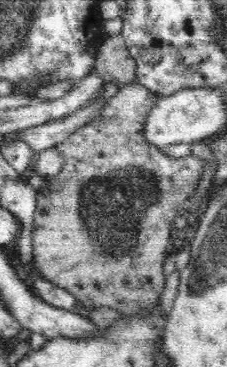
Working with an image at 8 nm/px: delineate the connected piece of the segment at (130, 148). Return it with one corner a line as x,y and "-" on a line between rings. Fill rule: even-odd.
132,82
119,87
118,92
106,101
104,110
100,112
100,116
94,122
80,126
76,132
68,134
64,142
54,146
54,149
58,149
58,153
64,157
64,166
56,176
46,179
42,188
36,193
37,207
31,231
32,260
27,265
23,265
23,268
20,268
20,274
24,276
25,282
32,284
34,278
47,280
48,283
54,284
55,287
68,291
77,302
81,302
89,310
104,307
115,308
120,314
122,311
131,313
141,311
142,308
150,308
151,305
160,302
160,294
162,294
164,282
166,282
162,266
164,266
166,257
169,256
166,252
166,246
169,246
170,232
172,232
172,224
174,224
174,220
170,220
170,218
174,218
180,208
186,208
188,198
193,195
193,192
198,187
201,179
200,175
208,161
202,160
192,155
192,153
188,154
188,156
182,156
182,158
174,158
159,150
158,147
148,146
144,142
143,135
140,134
144,116
157,103
158,99
157,95
151,94
140,83

